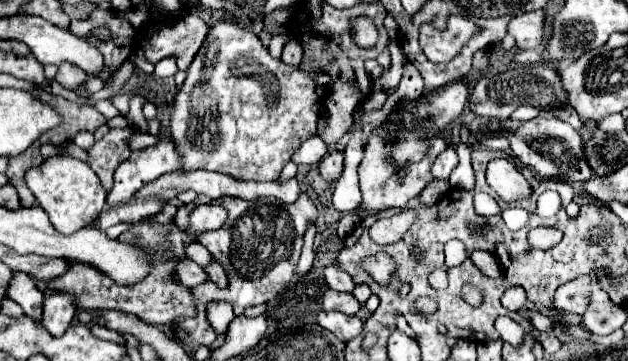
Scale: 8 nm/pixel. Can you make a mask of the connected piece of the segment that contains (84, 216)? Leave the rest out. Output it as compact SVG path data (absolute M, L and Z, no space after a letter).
M52 156L40 166L26 172L26 184L36 196L38 204L50 216L54 228L62 234L72 234L80 228L92 226L98 214L106 208L106 190L102 188L94 170L72 156Z

